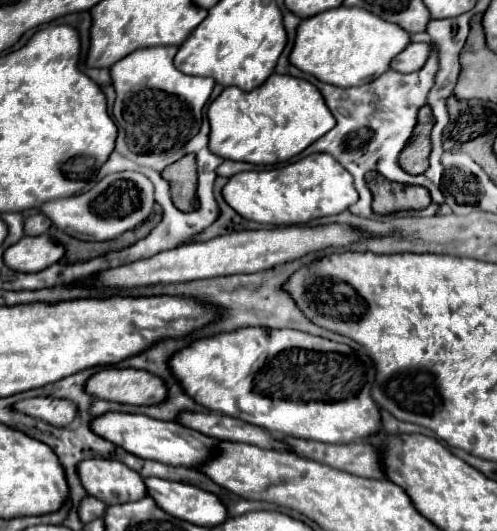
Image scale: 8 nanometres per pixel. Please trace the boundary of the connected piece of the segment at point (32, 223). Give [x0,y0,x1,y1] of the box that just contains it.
[24,214,52,236]

